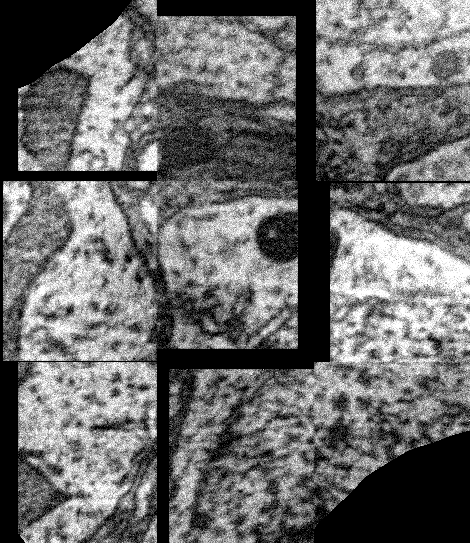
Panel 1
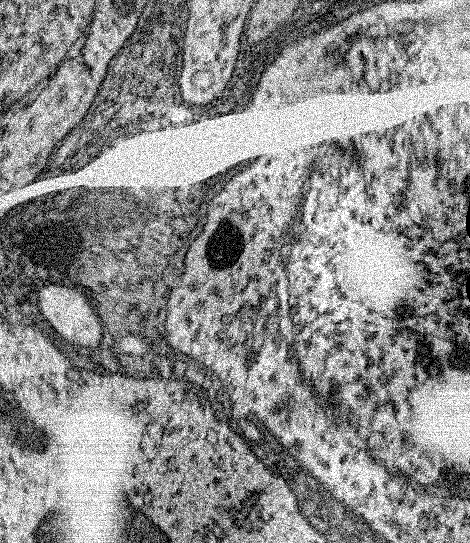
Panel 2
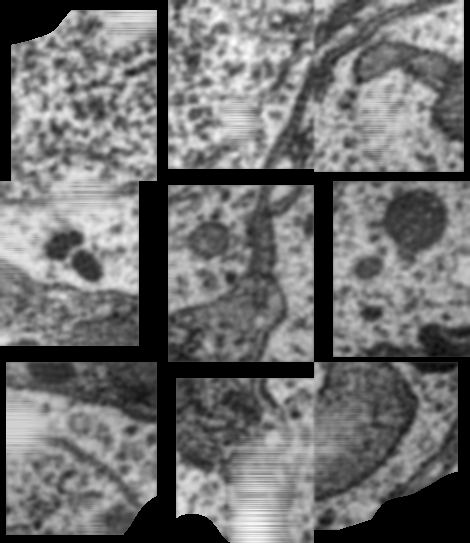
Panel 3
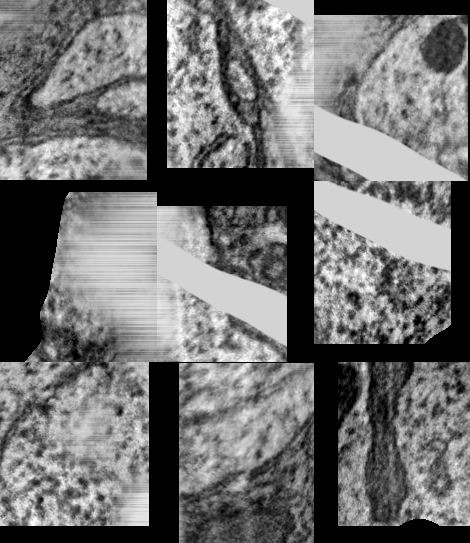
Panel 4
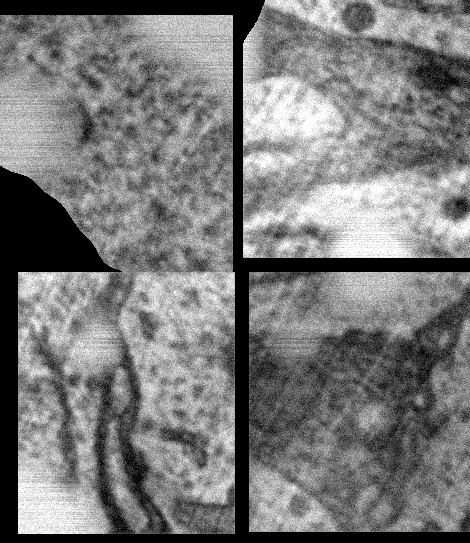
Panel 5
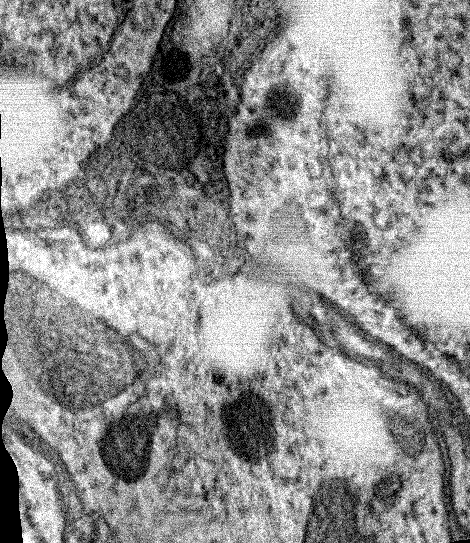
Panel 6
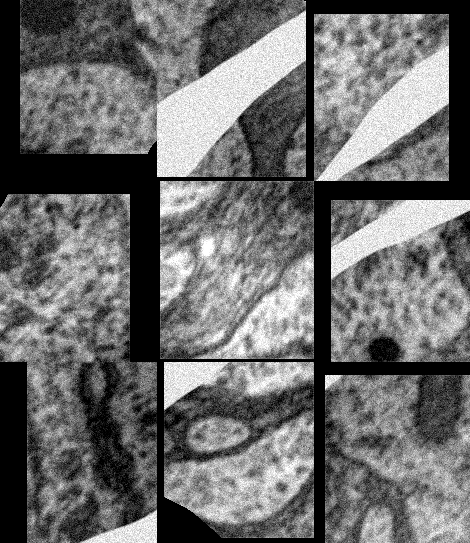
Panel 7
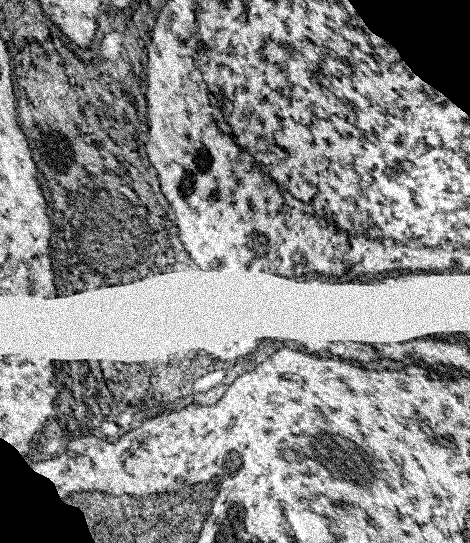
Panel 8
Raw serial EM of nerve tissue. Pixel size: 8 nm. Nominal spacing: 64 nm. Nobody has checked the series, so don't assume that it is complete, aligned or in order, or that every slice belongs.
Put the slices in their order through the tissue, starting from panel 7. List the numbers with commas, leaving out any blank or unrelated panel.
7, 2, 1, 4, 5, 8, 3, 6

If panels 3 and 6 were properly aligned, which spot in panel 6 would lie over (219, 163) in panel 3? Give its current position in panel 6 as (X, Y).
(344, 253)

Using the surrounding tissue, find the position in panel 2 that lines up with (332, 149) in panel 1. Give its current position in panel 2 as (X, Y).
(130, 132)

